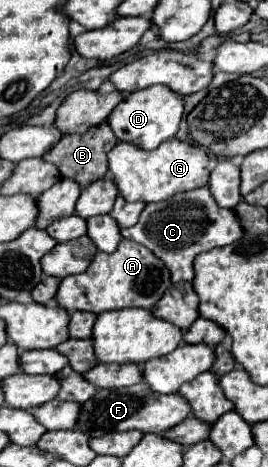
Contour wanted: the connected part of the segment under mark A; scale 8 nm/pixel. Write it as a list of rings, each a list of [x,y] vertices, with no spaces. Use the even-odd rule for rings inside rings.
[[[121,239],[119,247],[115,253],[95,253],[95,259],[91,259],[91,265],[79,273],[73,275],[75,281],[71,281],[71,277],[61,279],[61,285],[57,289],[57,303],[61,309],[67,309],[69,313],[73,311],[91,311],[95,315],[103,313],[103,311],[111,311],[111,309],[127,309],[127,307],[141,307],[141,309],[151,309],[167,291],[167,287],[171,285],[169,279],[169,271],[163,265],[163,261],[159,261],[147,247],[131,241],[131,239]],[[71,283],[75,283],[75,287],[79,285],[83,289],[83,293],[71,293]]]

